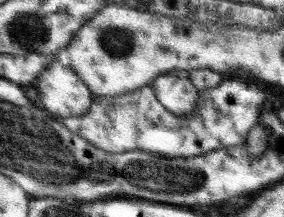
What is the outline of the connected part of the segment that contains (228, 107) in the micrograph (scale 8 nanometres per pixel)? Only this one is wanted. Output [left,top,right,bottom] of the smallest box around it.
[62,77,268,158]

